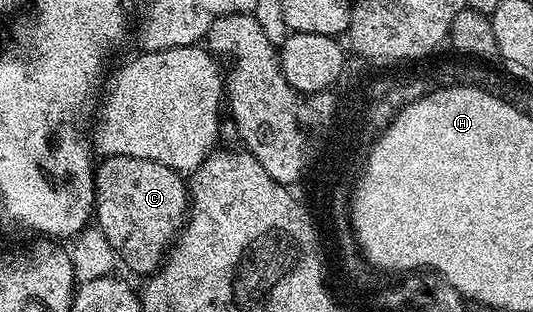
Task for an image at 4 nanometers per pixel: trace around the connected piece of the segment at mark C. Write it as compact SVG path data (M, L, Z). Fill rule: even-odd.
M112 155L103 158L97 164L94 173L94 214L97 230L108 237L108 245L112 245L115 256L130 271L141 277L154 274L166 258L178 232L182 230L190 209L190 192L188 183L179 172L168 165L160 165L160 161L148 161L140 157L124 157Z

